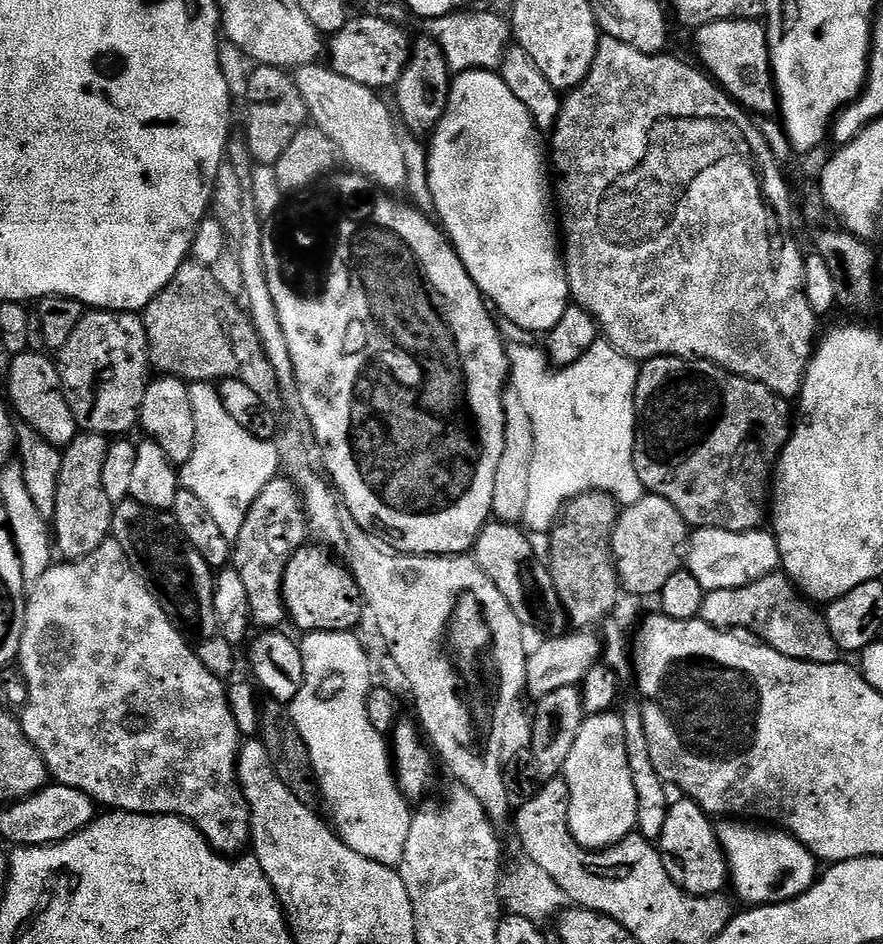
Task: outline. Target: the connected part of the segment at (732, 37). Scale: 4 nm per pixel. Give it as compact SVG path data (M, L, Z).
M719 20L701 24L695 32L696 56L701 60L699 63L703 71L741 108L757 117L775 117L778 112L778 97L776 79L772 76L767 27L760 20Z

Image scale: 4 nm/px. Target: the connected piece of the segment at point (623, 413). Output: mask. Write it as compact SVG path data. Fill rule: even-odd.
M598 342L587 352L581 360L576 360L568 368L555 369L552 367L547 351L543 347L535 348L532 344L512 344L507 345L508 363L510 365L510 386L518 392L522 403L526 406L526 411L530 416L530 423L534 430L534 454L530 467L530 494L527 497L526 512L522 521L523 527L529 533L544 532L551 533L555 526L558 514L563 512L565 504L570 503L574 498L578 498L587 492L605 492L616 499L616 503L627 506L638 502L645 496L642 486L642 478L638 478L638 470L634 470L634 446L636 445L636 374L637 365L629 360L627 356L612 347L607 342Z

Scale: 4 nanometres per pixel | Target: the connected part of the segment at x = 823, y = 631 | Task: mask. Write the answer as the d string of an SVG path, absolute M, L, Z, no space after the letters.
M777 570L741 588L705 592L699 619L715 628L743 630L778 650L778 654L786 654L786 658L811 664L841 663L838 642L834 642L834 634L830 634L824 612L816 608L819 607L809 603L783 571Z

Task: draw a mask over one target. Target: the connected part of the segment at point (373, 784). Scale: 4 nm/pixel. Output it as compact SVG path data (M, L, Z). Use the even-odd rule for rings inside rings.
M355 631L351 632L310 632L307 633L299 641L300 653L302 654L302 666L304 667L304 685L302 690L298 690L298 694L293 698L290 705L290 715L293 720L297 721L301 729L306 730L306 739L308 741L308 749L310 750L310 762L312 768L316 771L316 782L318 785L319 795L322 797L322 804L328 807L327 819L330 821L331 827L337 836L340 837L342 843L350 846L350 850L354 850L358 854L362 854L362 858L370 858L379 864L387 864L389 866L398 866L402 862L402 854L406 850L406 837L410 835L410 822L412 821L414 812L410 807L410 801L407 796L400 790L399 784L396 783L396 774L394 771L394 761L390 755L390 744L386 736L374 730L373 723L367 713L367 698L373 690L370 682L372 672L370 670L370 662L367 661L366 650L359 644L359 639Z

